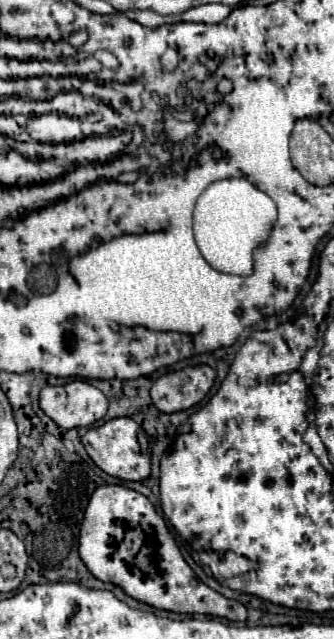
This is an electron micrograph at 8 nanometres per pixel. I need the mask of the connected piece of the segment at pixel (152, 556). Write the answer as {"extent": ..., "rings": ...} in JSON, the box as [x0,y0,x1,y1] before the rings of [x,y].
{"extent":[79,485,247,621],"rings":[[[101,485],[95,489],[81,523],[79,555],[97,579],[119,585],[129,597],[157,609],[219,615],[229,621],[247,619],[245,605],[223,597],[195,577],[153,503],[129,487]]]}

